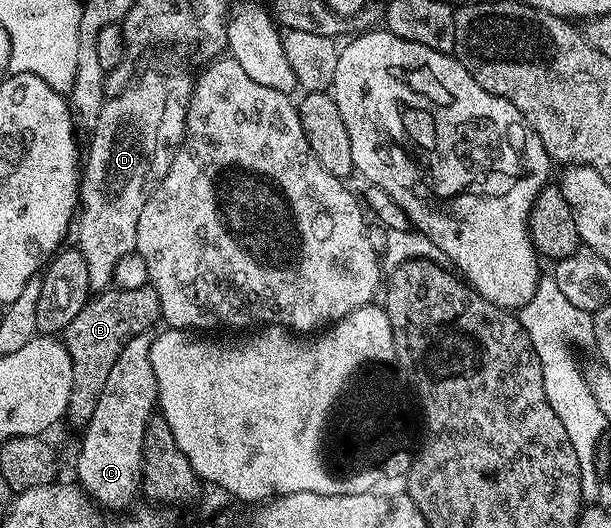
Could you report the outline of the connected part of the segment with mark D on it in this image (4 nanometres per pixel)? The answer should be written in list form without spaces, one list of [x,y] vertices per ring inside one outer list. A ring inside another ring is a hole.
[[[144,73],[137,79],[133,85],[128,85],[121,91],[117,97],[109,96],[101,107],[101,113],[94,120],[91,126],[92,138],[88,141],[88,149],[86,145],[86,156],[82,161],[82,176],[80,179],[80,204],[78,206],[78,222],[74,227],[74,237],[76,233],[75,244],[78,246],[82,259],[86,259],[86,272],[90,274],[90,290],[103,291],[113,284],[116,268],[118,263],[129,253],[136,252],[136,240],[138,239],[138,215],[142,215],[142,207],[146,207],[146,203],[152,197],[152,193],[160,184],[160,180],[166,175],[166,171],[170,167],[173,155],[176,154],[180,147],[181,141],[184,139],[184,128],[186,127],[186,115],[188,114],[188,104],[192,98],[192,87],[194,81],[190,76],[184,73]]]

